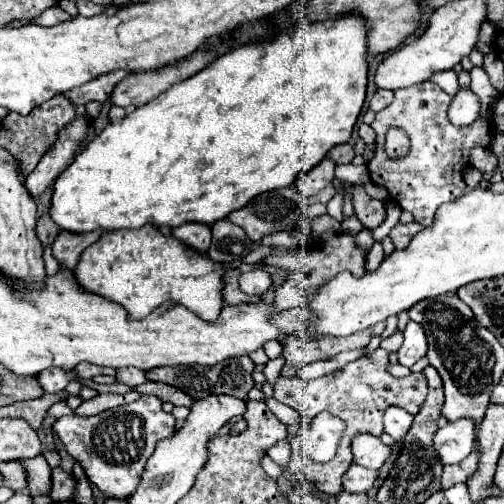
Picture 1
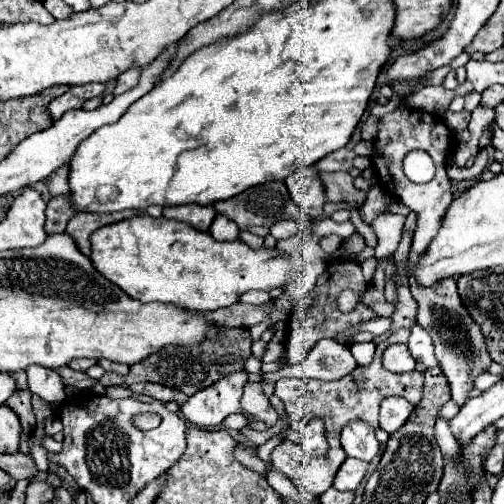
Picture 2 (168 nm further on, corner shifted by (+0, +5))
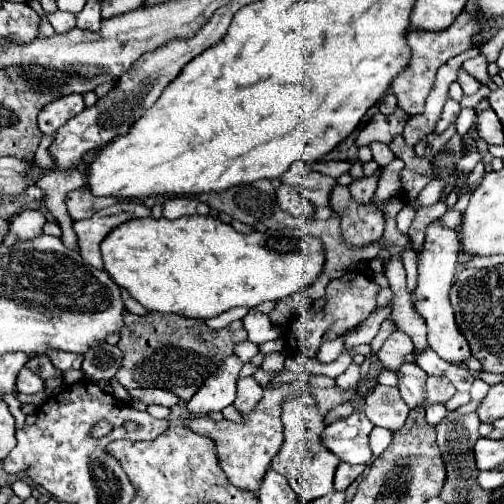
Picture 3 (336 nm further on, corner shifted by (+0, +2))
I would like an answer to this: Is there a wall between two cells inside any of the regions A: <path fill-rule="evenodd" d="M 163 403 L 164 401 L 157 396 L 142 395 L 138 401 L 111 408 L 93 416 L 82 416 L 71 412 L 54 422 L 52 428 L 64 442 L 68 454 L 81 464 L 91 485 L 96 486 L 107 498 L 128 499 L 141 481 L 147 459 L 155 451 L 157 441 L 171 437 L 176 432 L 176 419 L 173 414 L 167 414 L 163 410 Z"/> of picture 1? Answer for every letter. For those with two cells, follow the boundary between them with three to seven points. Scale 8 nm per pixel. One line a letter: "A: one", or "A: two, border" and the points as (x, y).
A: one

